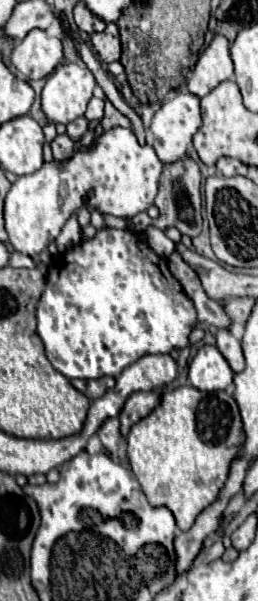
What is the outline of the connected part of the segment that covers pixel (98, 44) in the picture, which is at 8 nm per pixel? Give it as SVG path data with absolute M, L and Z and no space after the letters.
M110 22L104 32L94 32L92 44L94 50L100 54L102 62L110 64L114 60L120 60L120 34L116 22Z

